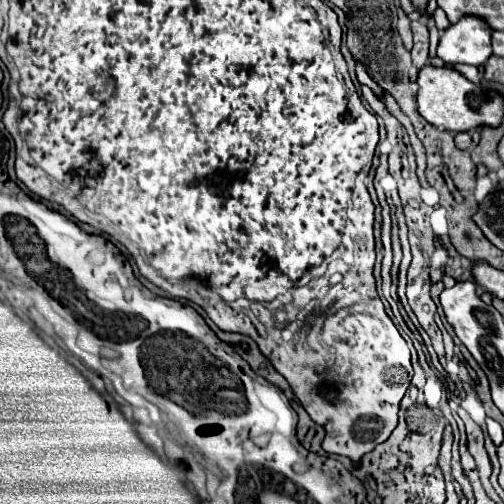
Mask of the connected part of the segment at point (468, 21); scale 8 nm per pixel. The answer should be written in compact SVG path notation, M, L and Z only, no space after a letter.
M465 16L461 18L457 24L451 24L437 46L437 56L445 62L445 64L471 64L471 66L483 66L485 60L491 56L491 28L485 24L485 20L477 18L477 16Z

